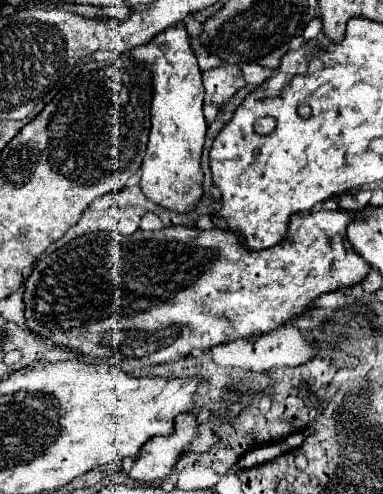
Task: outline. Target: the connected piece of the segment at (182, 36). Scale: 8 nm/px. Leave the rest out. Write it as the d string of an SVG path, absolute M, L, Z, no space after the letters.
M179 21L173 27L155 35L147 45L135 47L124 54L125 59L143 63L153 75L153 101L151 101L151 133L141 165L143 193L173 211L189 211L199 201L203 189L201 151L205 143L207 123L203 117L203 81L197 57L189 47L189 35Z

